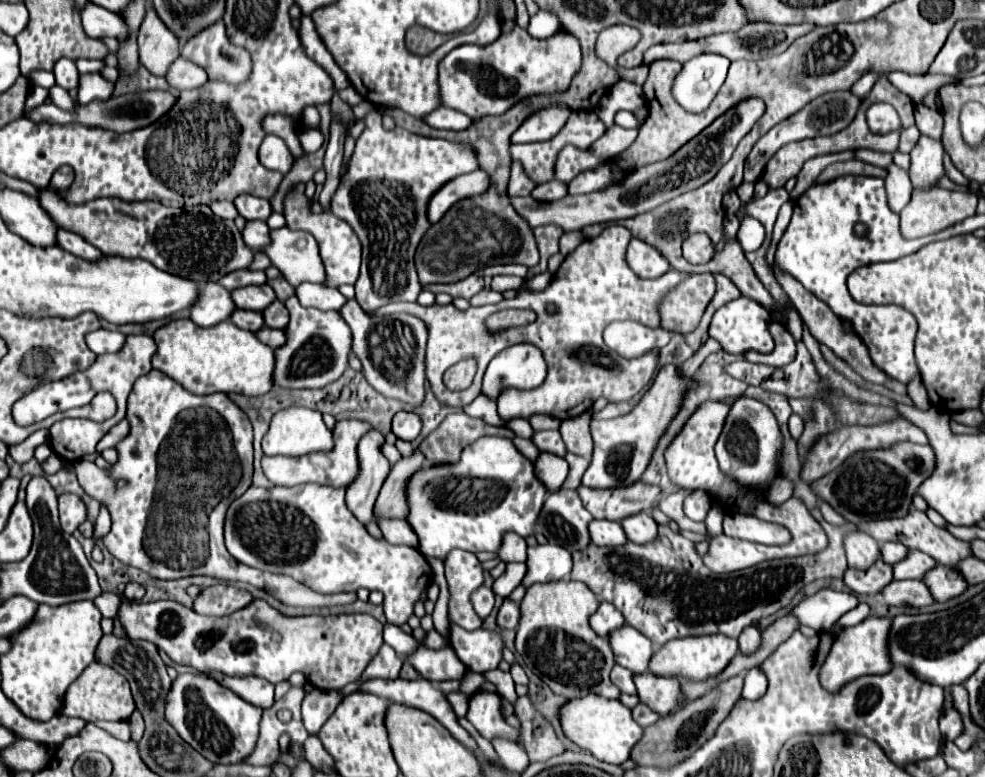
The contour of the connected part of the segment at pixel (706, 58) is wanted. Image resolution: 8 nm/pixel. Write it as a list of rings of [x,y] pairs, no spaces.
[[[701,54],[683,64],[673,96],[689,112],[705,110],[725,82],[729,60],[719,54]]]

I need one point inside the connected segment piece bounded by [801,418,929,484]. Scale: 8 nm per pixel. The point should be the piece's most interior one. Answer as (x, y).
(829, 452)

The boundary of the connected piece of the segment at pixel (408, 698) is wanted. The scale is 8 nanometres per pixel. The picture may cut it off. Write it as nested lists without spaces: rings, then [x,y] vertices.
[[[403,678],[369,680],[367,684],[363,684],[363,690],[377,694],[377,696],[387,696],[395,704],[419,708],[419,710],[435,716],[447,730],[451,730],[451,734],[463,746],[467,746],[471,752],[479,750],[475,738],[457,724],[457,716],[455,716],[451,704],[447,702],[445,694],[433,682],[423,680],[423,678],[419,678],[419,680],[403,680]]]

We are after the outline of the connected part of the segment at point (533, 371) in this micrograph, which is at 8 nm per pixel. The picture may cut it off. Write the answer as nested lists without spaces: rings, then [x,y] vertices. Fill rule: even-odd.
[[[517,344],[499,352],[487,366],[481,394],[497,400],[503,390],[533,390],[545,380],[547,366],[541,352],[529,344]]]

